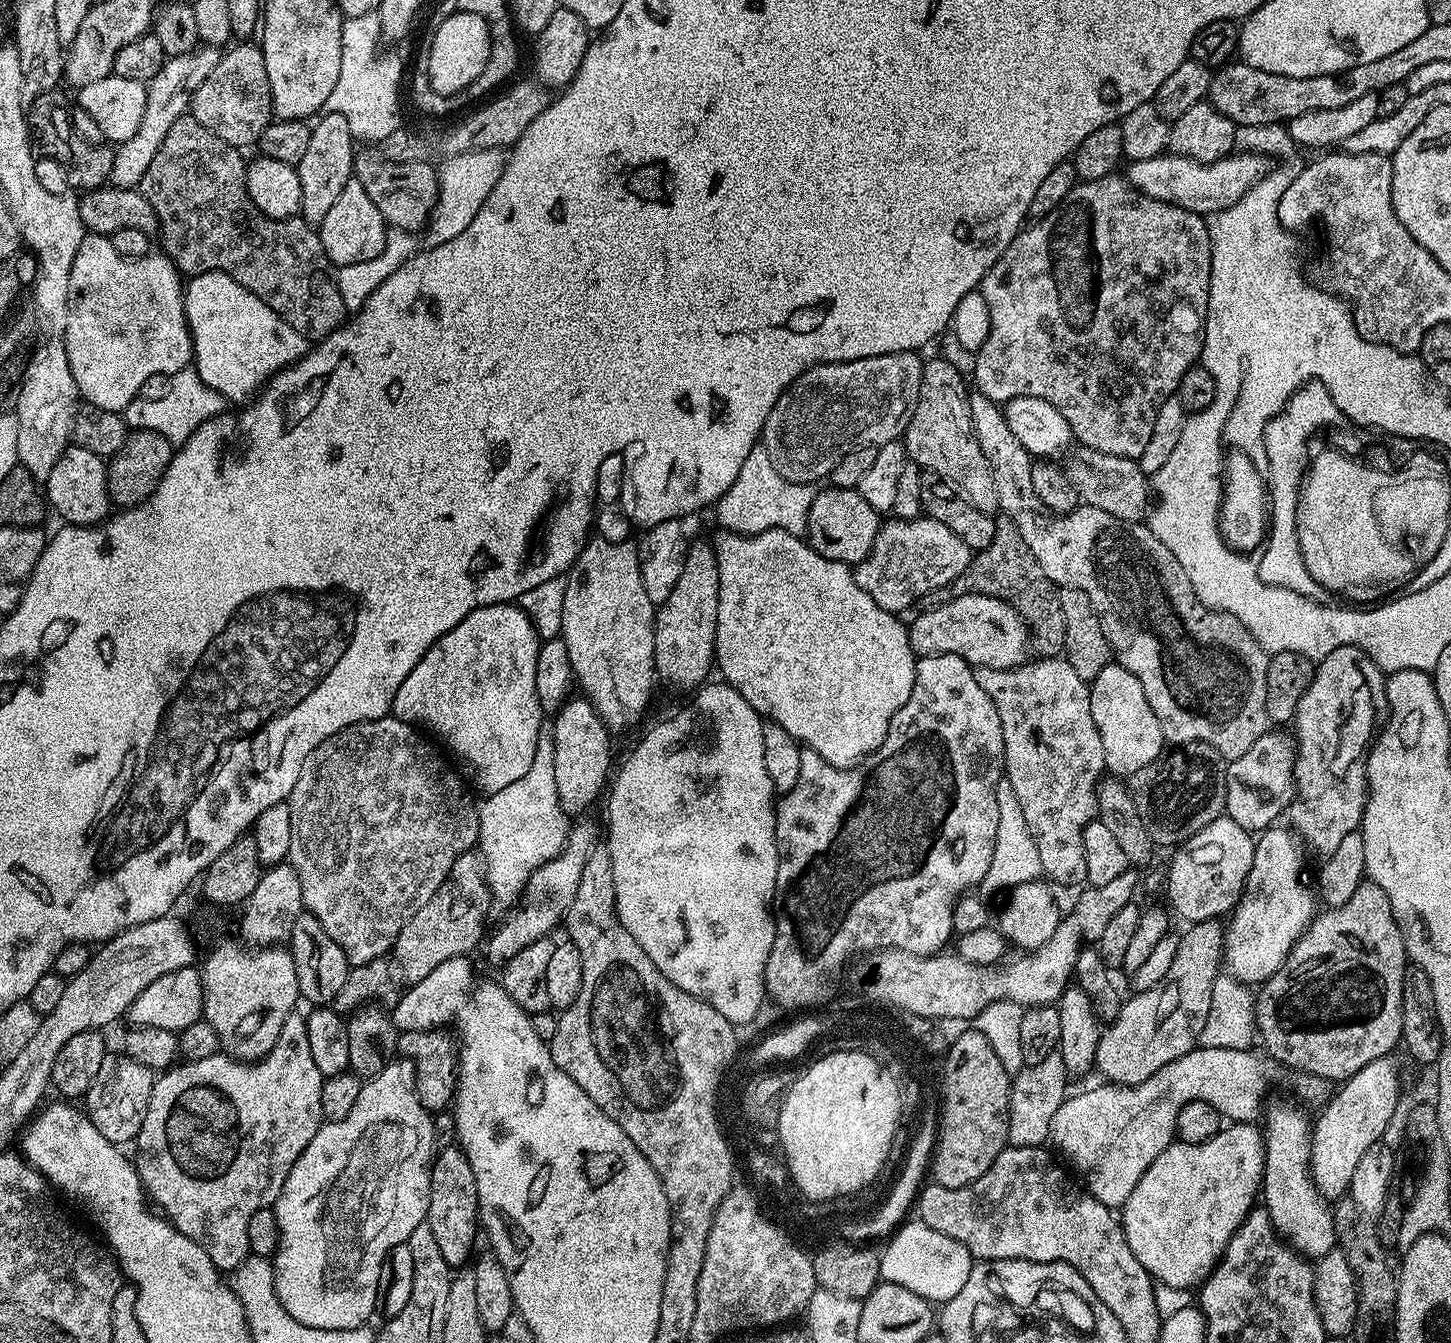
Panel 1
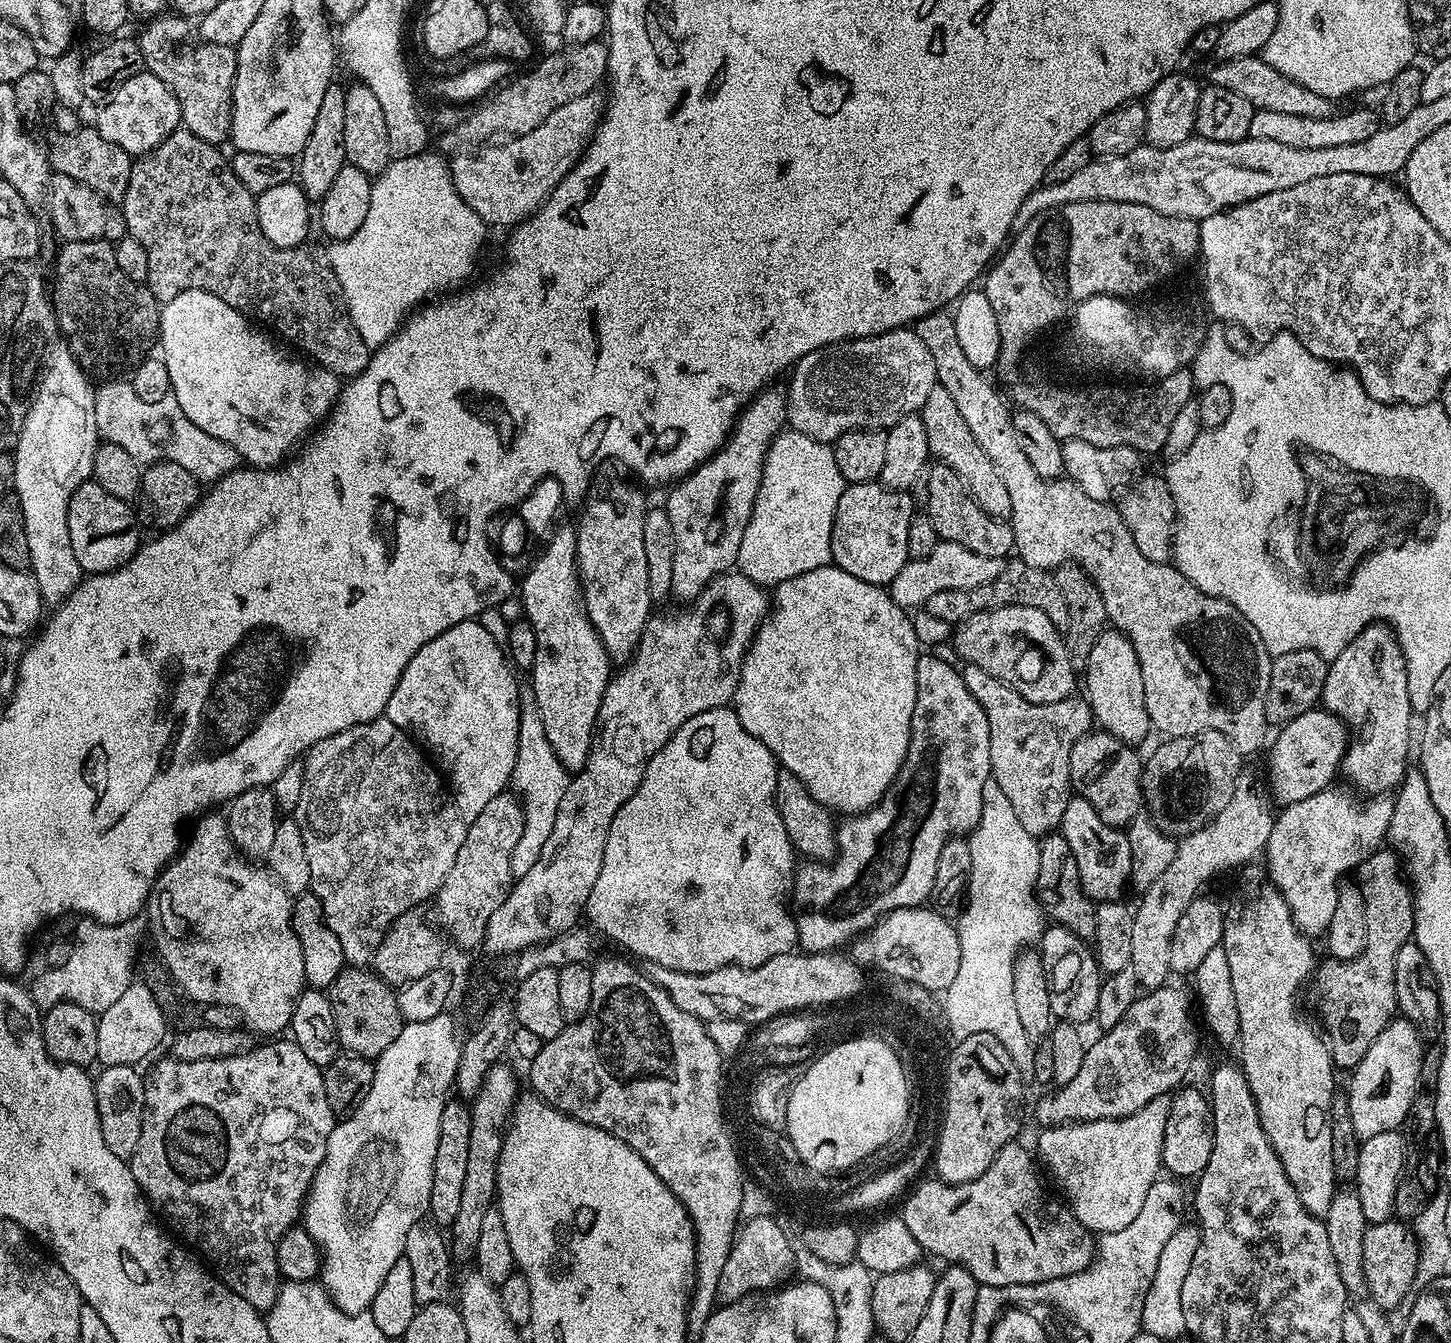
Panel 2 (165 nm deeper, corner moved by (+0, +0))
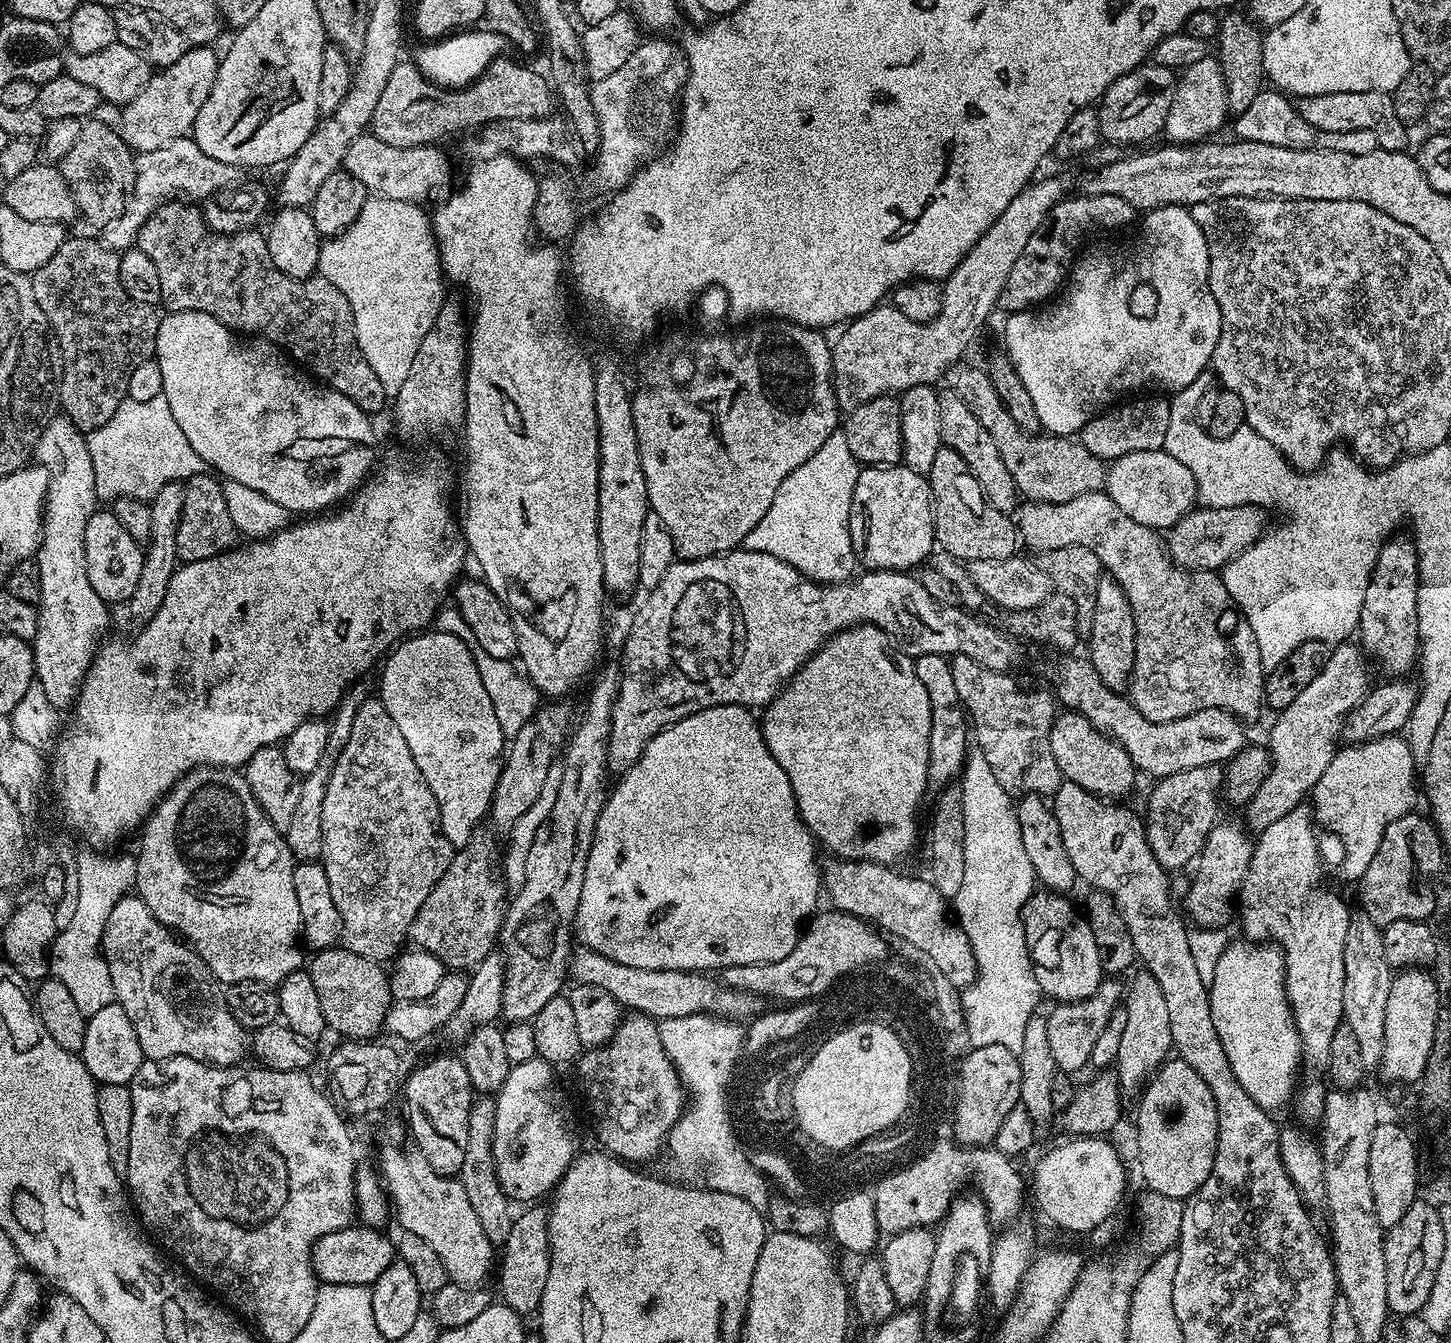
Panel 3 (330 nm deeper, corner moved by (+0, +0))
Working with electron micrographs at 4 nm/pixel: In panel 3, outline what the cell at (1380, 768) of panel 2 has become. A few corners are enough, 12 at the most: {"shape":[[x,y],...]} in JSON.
{"shape":[[1393,535],[1362,602],[1359,647],[1388,678],[1417,667],[1416,546]]}

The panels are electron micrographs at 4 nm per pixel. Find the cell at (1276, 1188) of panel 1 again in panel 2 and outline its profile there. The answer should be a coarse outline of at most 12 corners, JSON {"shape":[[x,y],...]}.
{"shape":[[1252,862],[1224,908],[1238,1063],[1311,1216],[1337,1073],[1296,1009],[1318,963]]}

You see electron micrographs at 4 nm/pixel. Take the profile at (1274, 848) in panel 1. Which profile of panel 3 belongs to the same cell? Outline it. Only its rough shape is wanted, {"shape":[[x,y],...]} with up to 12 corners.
{"shape":[[1403,735],[1344,746],[1312,787],[1315,823],[1366,874],[1418,800]]}

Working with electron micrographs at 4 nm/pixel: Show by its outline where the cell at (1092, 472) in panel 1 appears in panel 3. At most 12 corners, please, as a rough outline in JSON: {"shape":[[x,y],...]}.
{"shape":[[1253,504],[1197,507],[1167,529],[1167,554],[1216,572],[1265,535]]}

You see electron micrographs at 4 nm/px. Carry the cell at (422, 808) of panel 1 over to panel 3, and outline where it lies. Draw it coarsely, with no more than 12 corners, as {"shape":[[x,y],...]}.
{"shape":[[378,698],[320,807],[343,947],[388,962],[450,866]]}

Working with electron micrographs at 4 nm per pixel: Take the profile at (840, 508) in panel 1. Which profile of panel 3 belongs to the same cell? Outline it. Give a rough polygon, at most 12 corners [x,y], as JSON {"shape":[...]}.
{"shape":[[864,466],[850,542],[865,569],[908,572],[933,555],[928,477]]}

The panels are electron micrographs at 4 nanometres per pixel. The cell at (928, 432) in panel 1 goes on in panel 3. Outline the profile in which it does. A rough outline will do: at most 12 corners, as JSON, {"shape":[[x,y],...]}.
{"shape":[[941,391],[941,445],[957,452],[991,508],[1018,508],[1016,483],[986,426]]}

